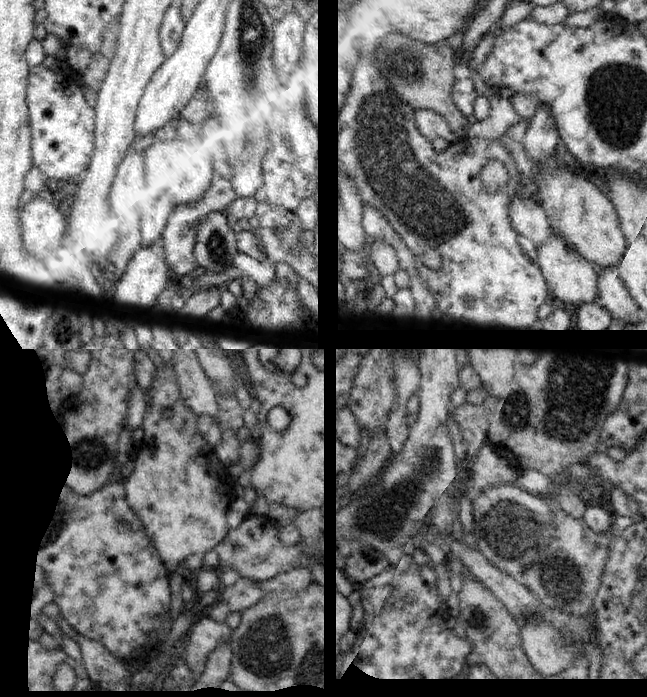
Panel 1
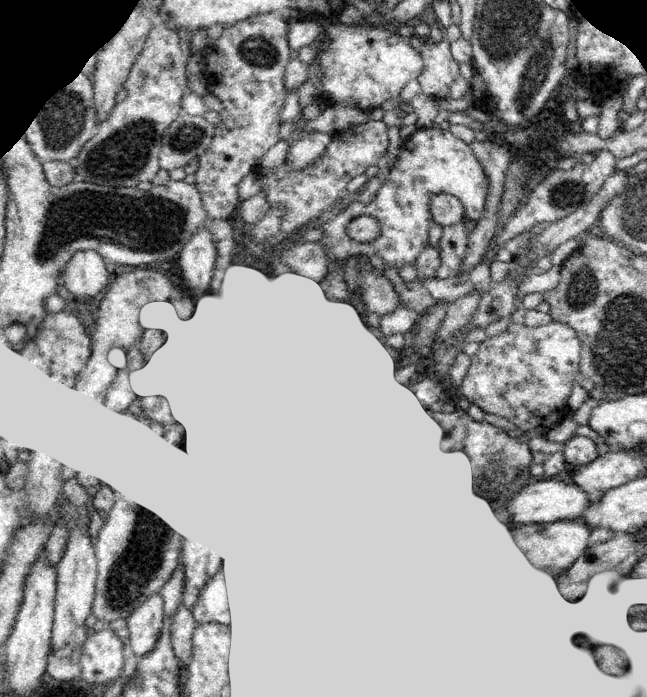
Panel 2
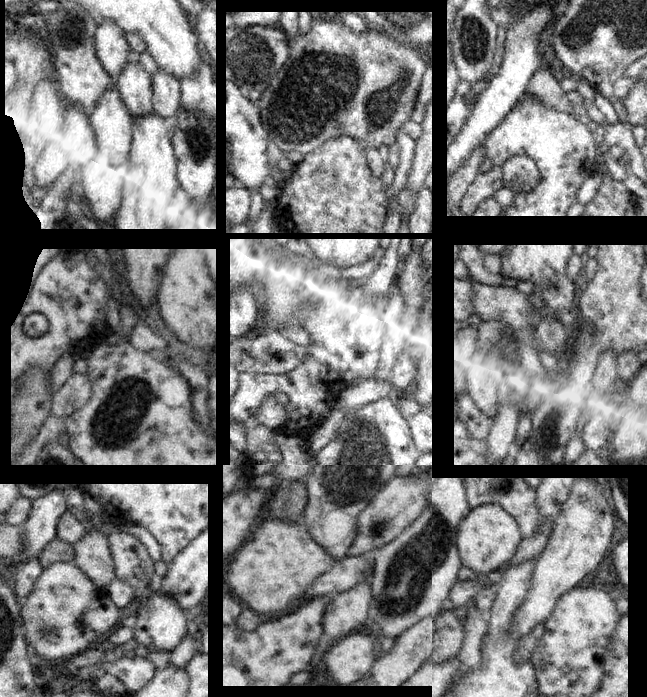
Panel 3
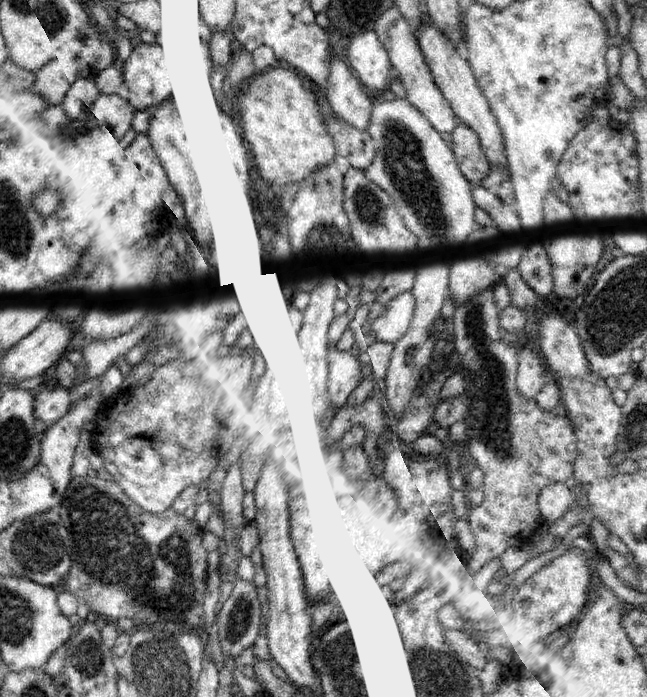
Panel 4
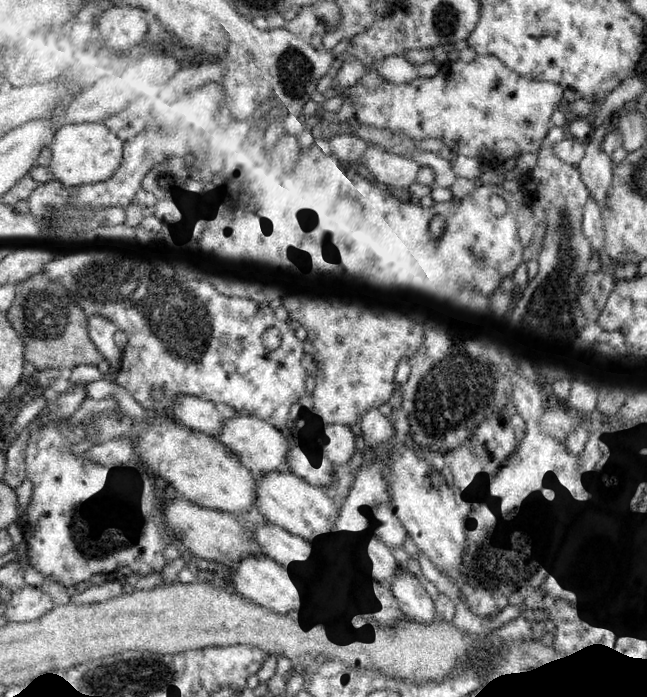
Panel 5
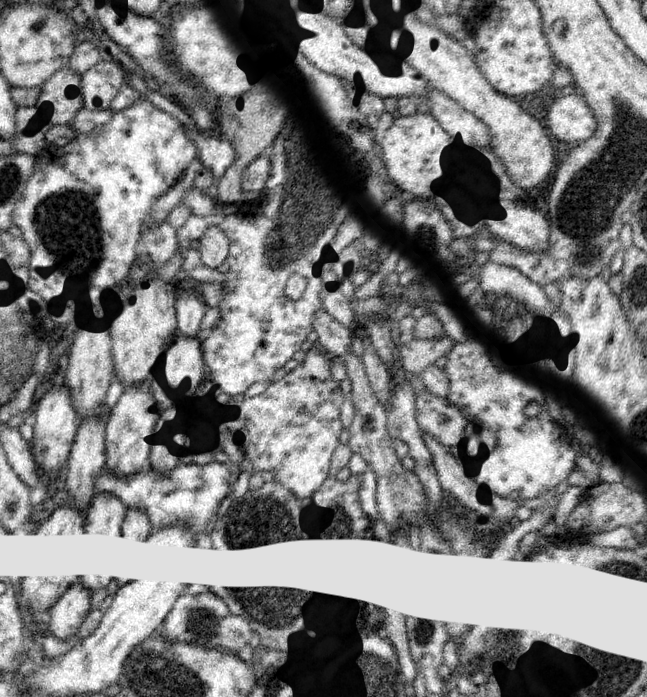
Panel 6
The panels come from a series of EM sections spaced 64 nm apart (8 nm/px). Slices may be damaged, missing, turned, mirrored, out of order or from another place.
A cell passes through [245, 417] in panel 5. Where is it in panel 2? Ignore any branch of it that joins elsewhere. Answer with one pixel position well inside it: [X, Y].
[546, 501]

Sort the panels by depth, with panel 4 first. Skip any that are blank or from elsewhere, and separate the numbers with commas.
4, 3, 2, 6, 1, 5

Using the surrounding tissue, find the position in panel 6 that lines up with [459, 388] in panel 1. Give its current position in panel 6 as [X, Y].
[351, 455]

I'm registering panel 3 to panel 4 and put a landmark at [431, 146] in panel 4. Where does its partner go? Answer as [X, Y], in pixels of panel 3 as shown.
[431, 599]

